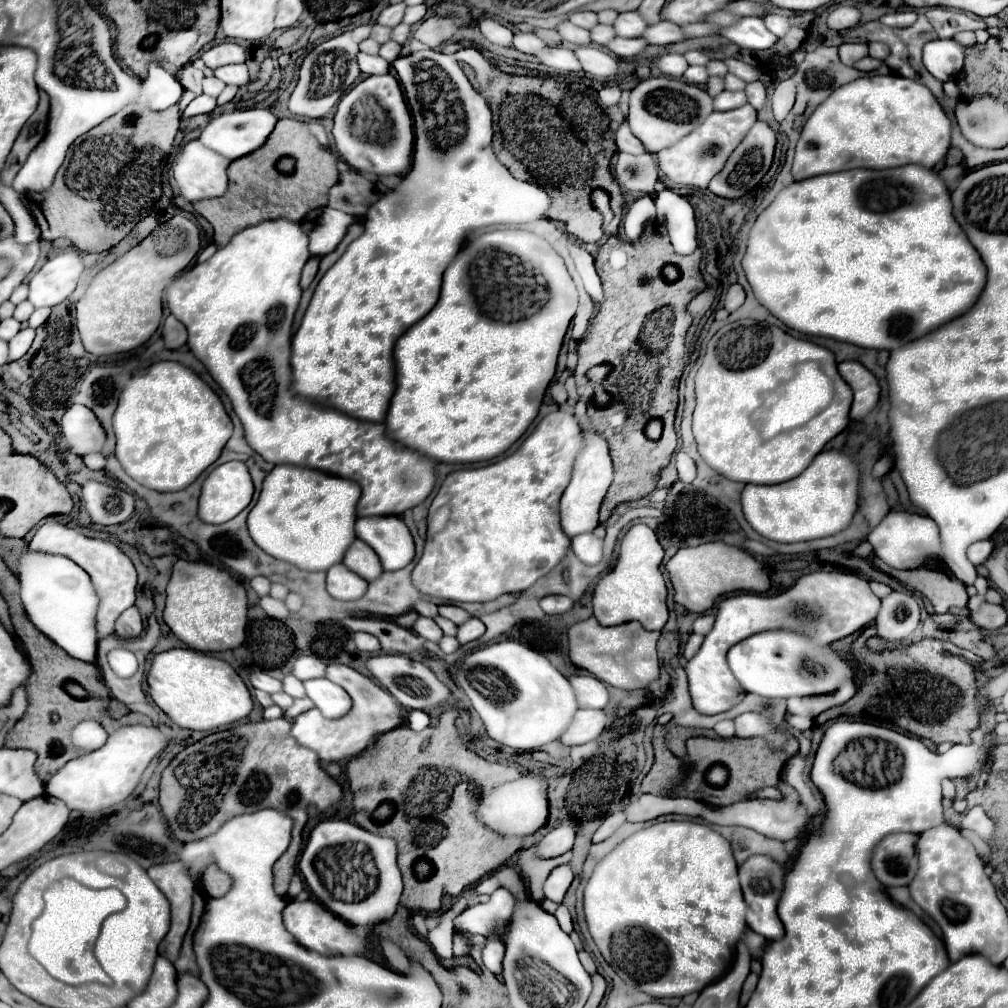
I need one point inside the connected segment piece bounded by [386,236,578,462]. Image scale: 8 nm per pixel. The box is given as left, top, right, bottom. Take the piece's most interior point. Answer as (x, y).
(463, 381)

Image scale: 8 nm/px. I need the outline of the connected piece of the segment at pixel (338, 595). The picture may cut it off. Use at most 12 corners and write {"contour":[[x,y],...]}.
{"contour":[[344,564],[328,570],[328,594],[336,600],[360,600],[368,582]]}

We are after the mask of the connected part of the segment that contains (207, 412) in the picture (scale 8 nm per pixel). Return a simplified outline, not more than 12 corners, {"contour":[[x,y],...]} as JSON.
{"contour":[[178,362],[130,378],[116,456],[174,492],[214,464],[232,420]]}

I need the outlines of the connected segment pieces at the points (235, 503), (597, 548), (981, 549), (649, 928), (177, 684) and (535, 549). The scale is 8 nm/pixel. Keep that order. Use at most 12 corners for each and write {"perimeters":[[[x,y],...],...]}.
{"perimeters":[[[226,462],[202,486],[198,516],[224,524],[250,502],[244,462]],[[578,534],[571,548],[584,564],[602,562],[604,540]],[[974,542],[968,548],[968,560],[984,564],[994,550],[994,544]],[[660,822],[584,888],[604,960],[700,992],[746,930],[728,840]],[[156,654],[148,692],[172,722],[212,732],[254,708],[226,660]],[[550,412],[512,454],[442,482],[412,582],[488,602],[570,548],[582,450]]]}

